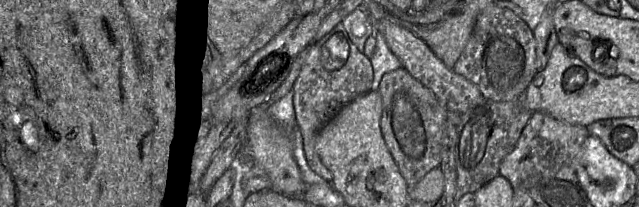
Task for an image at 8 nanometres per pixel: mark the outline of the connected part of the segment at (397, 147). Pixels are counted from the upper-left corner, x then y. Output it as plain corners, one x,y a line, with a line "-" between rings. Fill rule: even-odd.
404,66
383,75
378,92
382,98
381,132
410,189
441,162
447,136
448,110
435,94
414,78

